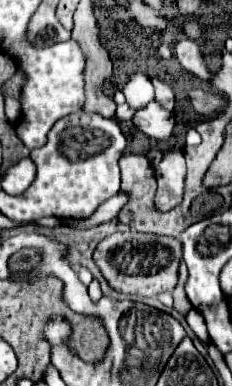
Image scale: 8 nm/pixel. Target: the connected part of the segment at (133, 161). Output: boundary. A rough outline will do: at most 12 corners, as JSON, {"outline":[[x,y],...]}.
{"outline":[[144,155],[120,159],[130,203],[118,221],[140,233],[172,233],[154,209],[156,177]]}

